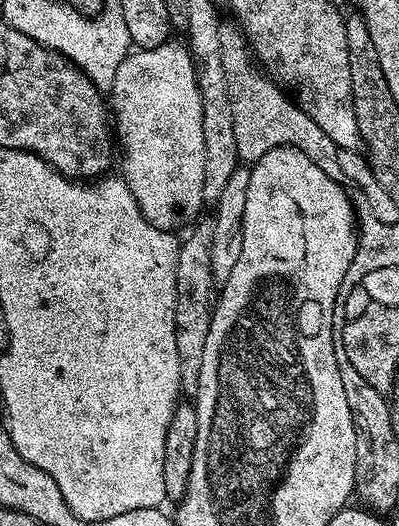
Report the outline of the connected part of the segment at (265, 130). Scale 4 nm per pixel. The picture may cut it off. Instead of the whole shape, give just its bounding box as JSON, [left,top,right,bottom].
[218,21,340,174]

